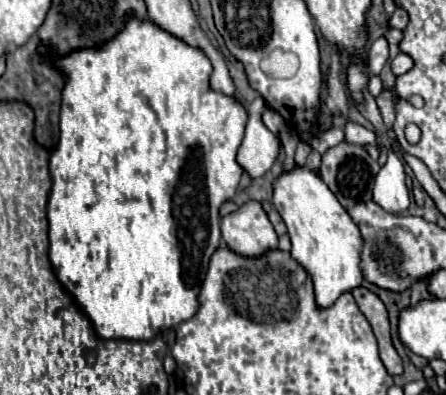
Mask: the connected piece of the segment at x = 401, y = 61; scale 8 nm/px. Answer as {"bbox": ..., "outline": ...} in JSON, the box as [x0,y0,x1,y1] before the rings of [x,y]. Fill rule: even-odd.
{"bbox":[391,53,413,75],"outline":[[[399,53],[395,59],[391,59],[391,71],[395,75],[407,73],[411,67],[413,67],[413,59],[409,55],[405,55],[405,53]]]}

